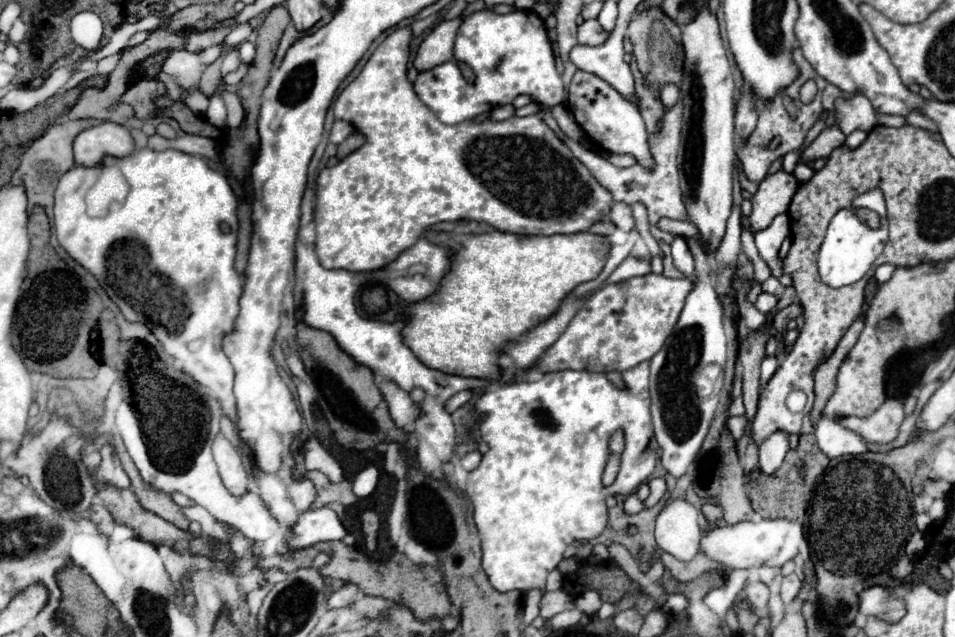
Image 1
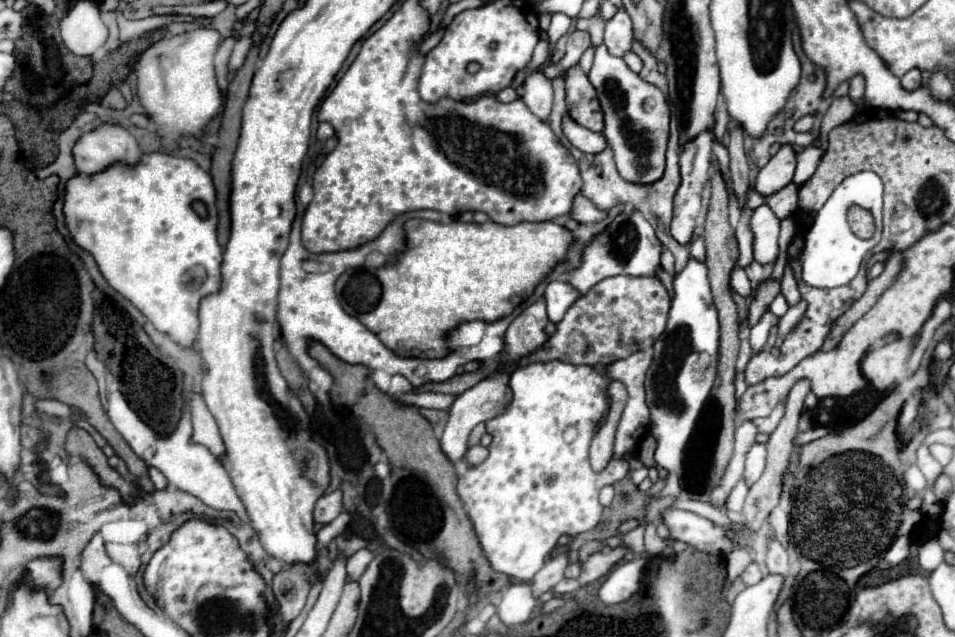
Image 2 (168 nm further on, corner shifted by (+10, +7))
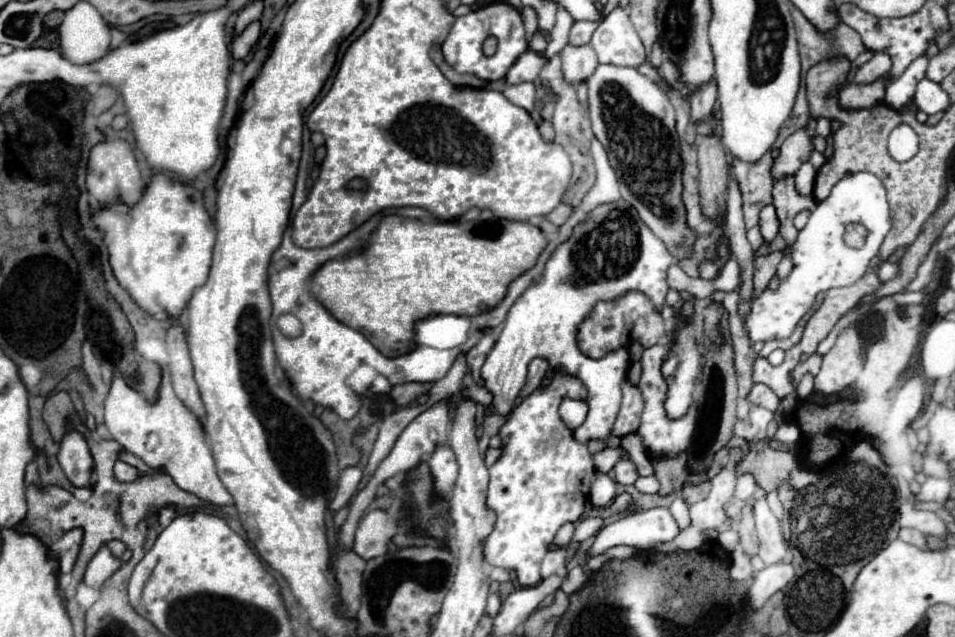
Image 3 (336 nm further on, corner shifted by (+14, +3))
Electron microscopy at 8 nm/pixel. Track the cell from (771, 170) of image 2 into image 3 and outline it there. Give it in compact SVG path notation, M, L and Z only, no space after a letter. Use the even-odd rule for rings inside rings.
M798 129L792 133L780 147L780 155L774 161L772 173L774 177L784 177L784 175L794 175L802 163L810 159L810 153L814 151L812 137L808 135L806 129Z

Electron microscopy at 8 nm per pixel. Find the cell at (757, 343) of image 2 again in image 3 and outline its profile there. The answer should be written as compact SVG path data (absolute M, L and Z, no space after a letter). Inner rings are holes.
M852 173L840 179L830 191L830 195L816 205L806 227L798 233L792 245L794 269L790 271L790 275L780 281L780 287L776 291L764 289L754 299L750 317L746 319L746 331L750 341L772 341L790 337L798 321L812 309L820 291L852 285L866 273L870 259L878 253L890 227L892 221L886 201L886 189L876 175ZM850 223L860 223L868 229L866 243L860 249L846 247L846 243L842 241L844 229Z

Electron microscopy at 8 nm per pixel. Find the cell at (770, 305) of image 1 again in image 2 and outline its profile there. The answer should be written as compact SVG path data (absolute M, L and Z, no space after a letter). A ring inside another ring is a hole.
M736 267L736 269L732 271L732 279L730 279L730 285L732 285L732 289L734 289L736 293L740 293L742 297L750 297L750 293L752 293L750 281L748 281L748 277L746 277L744 269L740 269L740 267Z

